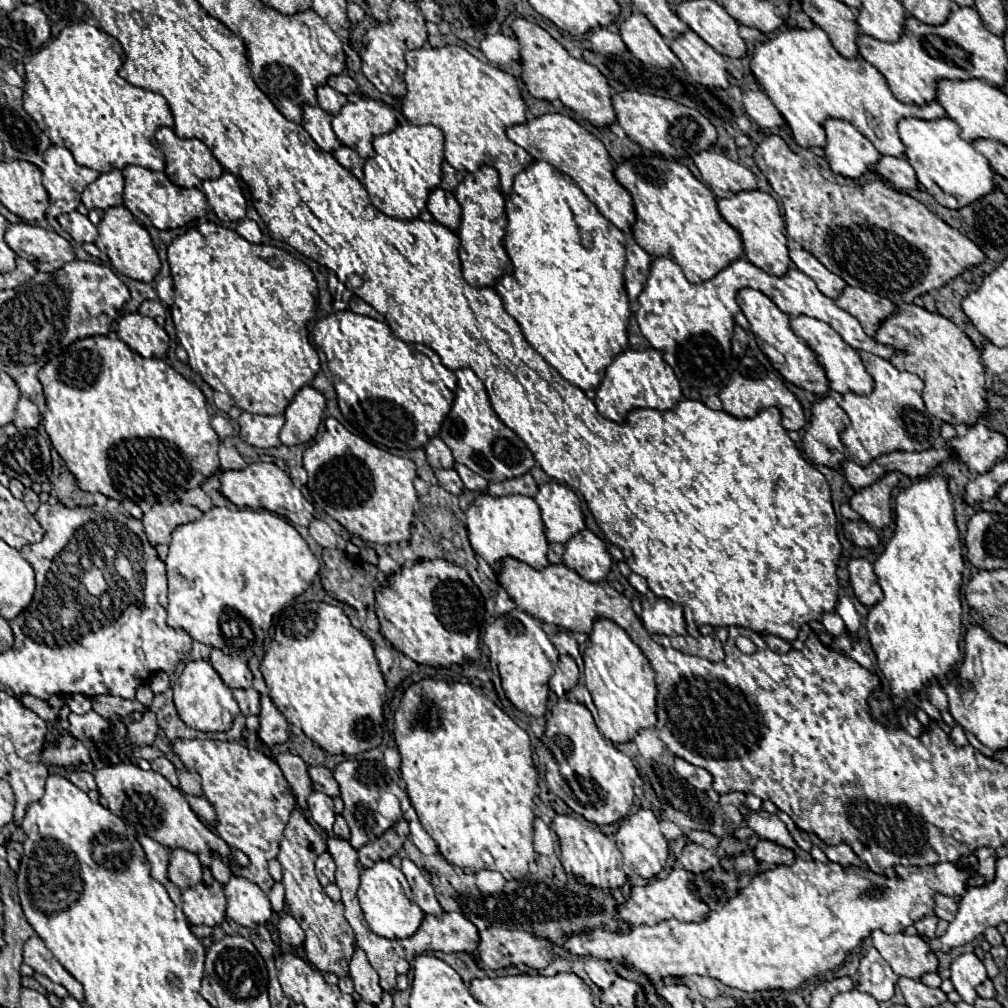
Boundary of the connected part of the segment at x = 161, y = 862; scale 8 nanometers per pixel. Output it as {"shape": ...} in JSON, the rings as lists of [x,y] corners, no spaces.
{"shape":[[[138,836],[138,842],[142,844],[144,852],[146,852],[146,858],[152,866],[152,876],[158,880],[158,882],[166,882],[168,880],[168,860],[170,860],[170,850],[162,844],[158,844],[156,840],[148,838],[148,836]]]}

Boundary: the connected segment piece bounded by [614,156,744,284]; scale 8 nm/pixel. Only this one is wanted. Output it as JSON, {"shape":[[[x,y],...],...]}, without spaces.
{"shape":[[[638,156],[618,164],[614,176],[634,198],[634,240],[648,254],[666,256],[676,262],[692,284],[714,278],[744,254],[742,238],[720,216],[716,196],[684,164],[660,156]]]}

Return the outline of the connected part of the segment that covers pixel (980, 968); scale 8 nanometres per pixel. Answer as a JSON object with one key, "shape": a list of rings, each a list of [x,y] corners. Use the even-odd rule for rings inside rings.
{"shape":[[[962,954],[952,962],[950,972],[954,990],[962,996],[964,1002],[974,1004],[974,1000],[978,998],[976,986],[988,978],[984,964],[976,958],[976,954]]]}

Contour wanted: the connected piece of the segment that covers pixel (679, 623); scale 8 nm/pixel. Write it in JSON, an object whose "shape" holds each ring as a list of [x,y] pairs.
{"shape":[[[658,598],[656,604],[642,602],[642,622],[650,634],[686,634],[682,606],[668,598]]]}

